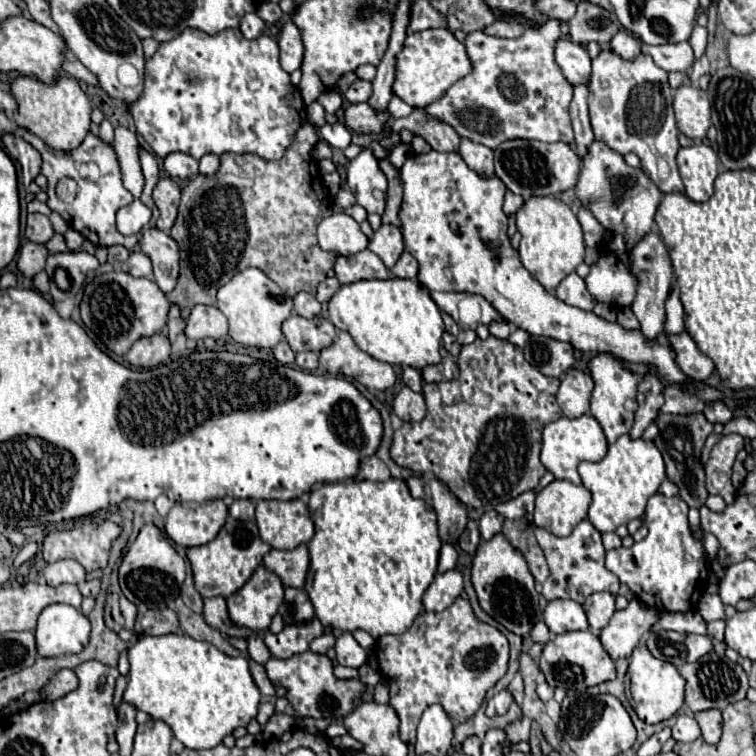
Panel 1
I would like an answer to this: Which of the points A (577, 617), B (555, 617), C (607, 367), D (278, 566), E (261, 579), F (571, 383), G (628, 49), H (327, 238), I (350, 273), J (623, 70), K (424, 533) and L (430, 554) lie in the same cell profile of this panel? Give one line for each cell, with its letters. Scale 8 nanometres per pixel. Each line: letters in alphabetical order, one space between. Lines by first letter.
A B
C
D
E
F
G
H
I
J
K L

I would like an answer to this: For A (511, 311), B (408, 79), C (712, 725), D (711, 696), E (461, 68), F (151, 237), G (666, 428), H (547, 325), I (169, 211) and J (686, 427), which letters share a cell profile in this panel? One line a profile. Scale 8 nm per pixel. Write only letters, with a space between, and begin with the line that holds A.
A H
B E
C
D
F
G J
I

